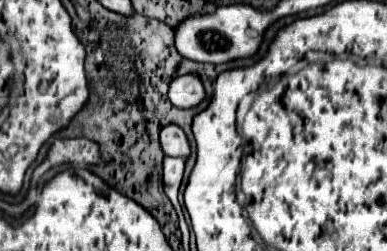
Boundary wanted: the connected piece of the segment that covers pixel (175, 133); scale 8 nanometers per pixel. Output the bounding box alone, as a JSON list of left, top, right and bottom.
[161,124,191,158]

